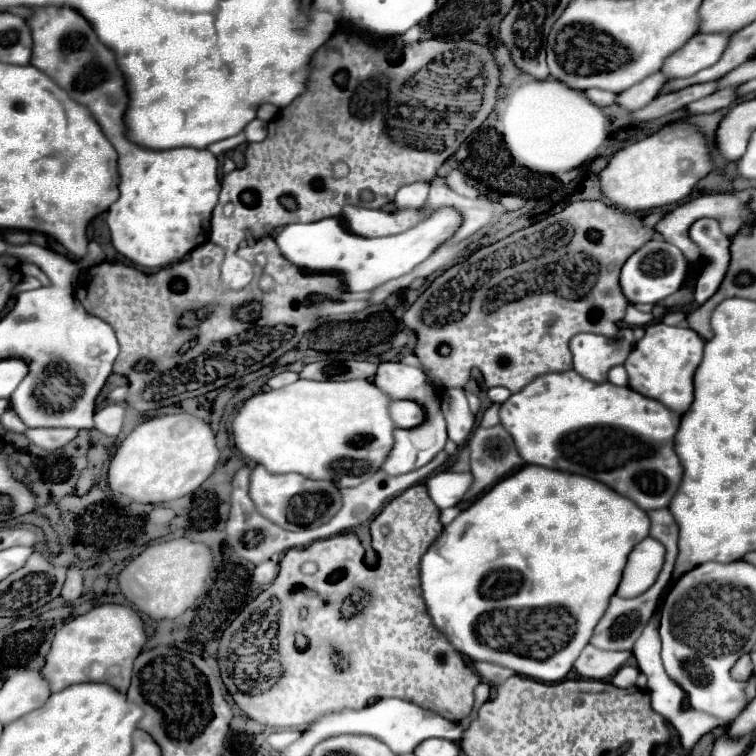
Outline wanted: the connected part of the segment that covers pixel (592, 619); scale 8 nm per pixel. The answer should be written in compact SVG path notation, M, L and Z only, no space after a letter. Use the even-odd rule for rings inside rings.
M524 465L520 471L498 481L488 493L484 493L478 501L474 501L468 509L464 509L450 525L442 529L438 539L428 547L428 551L420 559L420 589L426 603L426 611L432 617L436 629L440 629L456 651L470 657L472 661L486 661L494 665L504 665L518 675L526 675L544 683L556 683L566 677L572 663L578 659L578 653L588 643L594 625L606 611L614 589L618 587L622 569L626 565L626 557L630 549L648 537L648 517L646 511L638 509L638 505L626 501L626 497L618 497L612 489L598 481L590 481L588 477L574 477L574 473L558 473L552 469L542 469L536 465Z

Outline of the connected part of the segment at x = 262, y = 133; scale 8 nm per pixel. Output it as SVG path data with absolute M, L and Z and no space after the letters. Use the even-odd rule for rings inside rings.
M252 119L252 121L246 125L244 133L246 133L248 141L252 141L252 143L254 143L254 141L262 141L262 139L266 137L266 123L260 121L260 119Z

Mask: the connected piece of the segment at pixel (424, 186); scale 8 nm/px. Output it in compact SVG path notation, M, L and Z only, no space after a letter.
M428 183L404 185L394 197L396 207L418 207L418 205L422 205L428 197L428 187L430 187Z

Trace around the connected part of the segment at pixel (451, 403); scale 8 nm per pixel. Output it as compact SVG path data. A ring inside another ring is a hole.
M462 389L448 391L444 397L444 403L442 403L442 411L444 411L446 425L448 425L448 437L456 445L464 445L474 427L474 415L468 409L464 391Z

